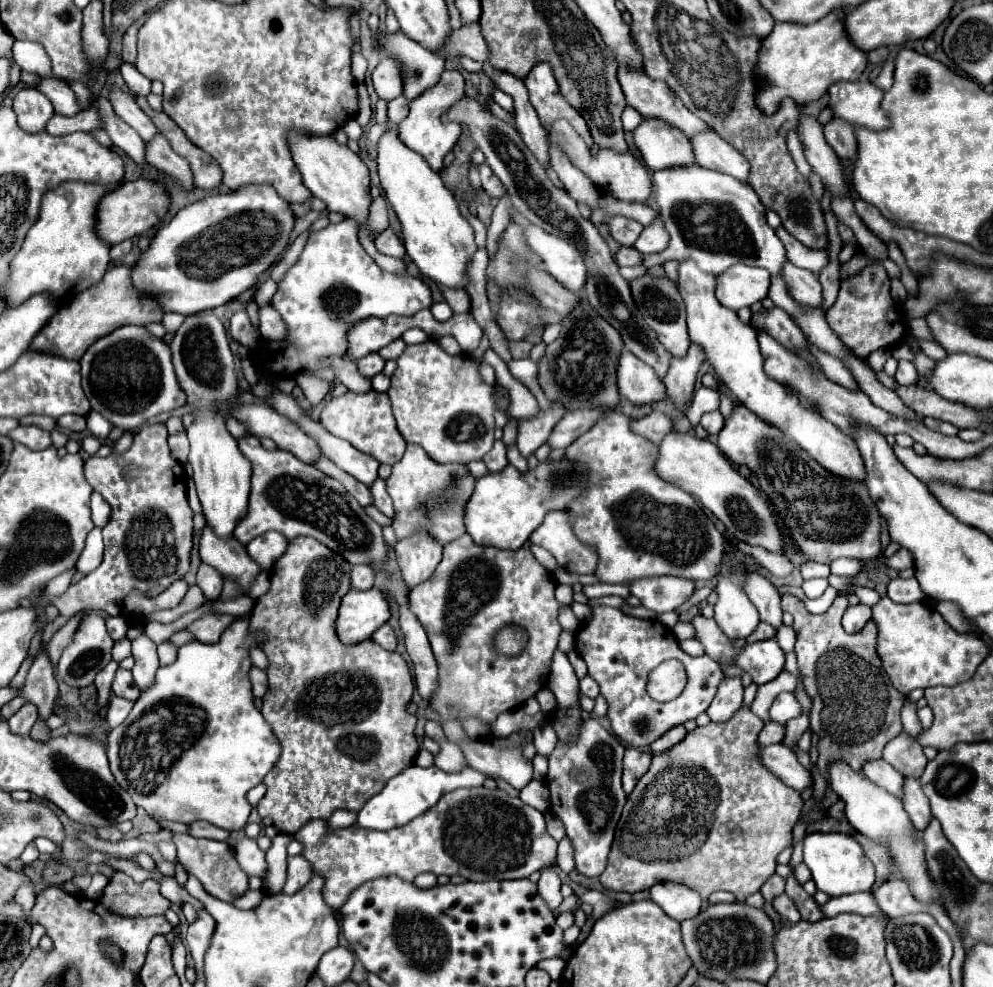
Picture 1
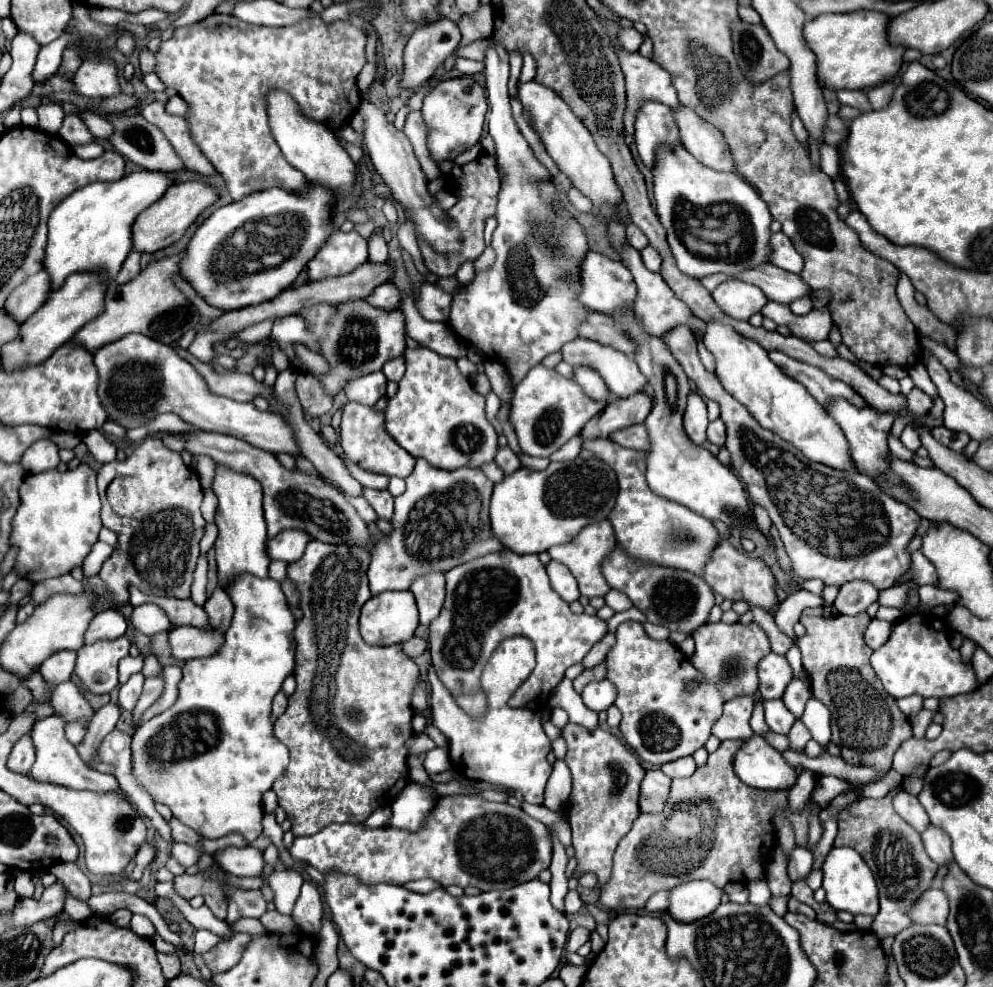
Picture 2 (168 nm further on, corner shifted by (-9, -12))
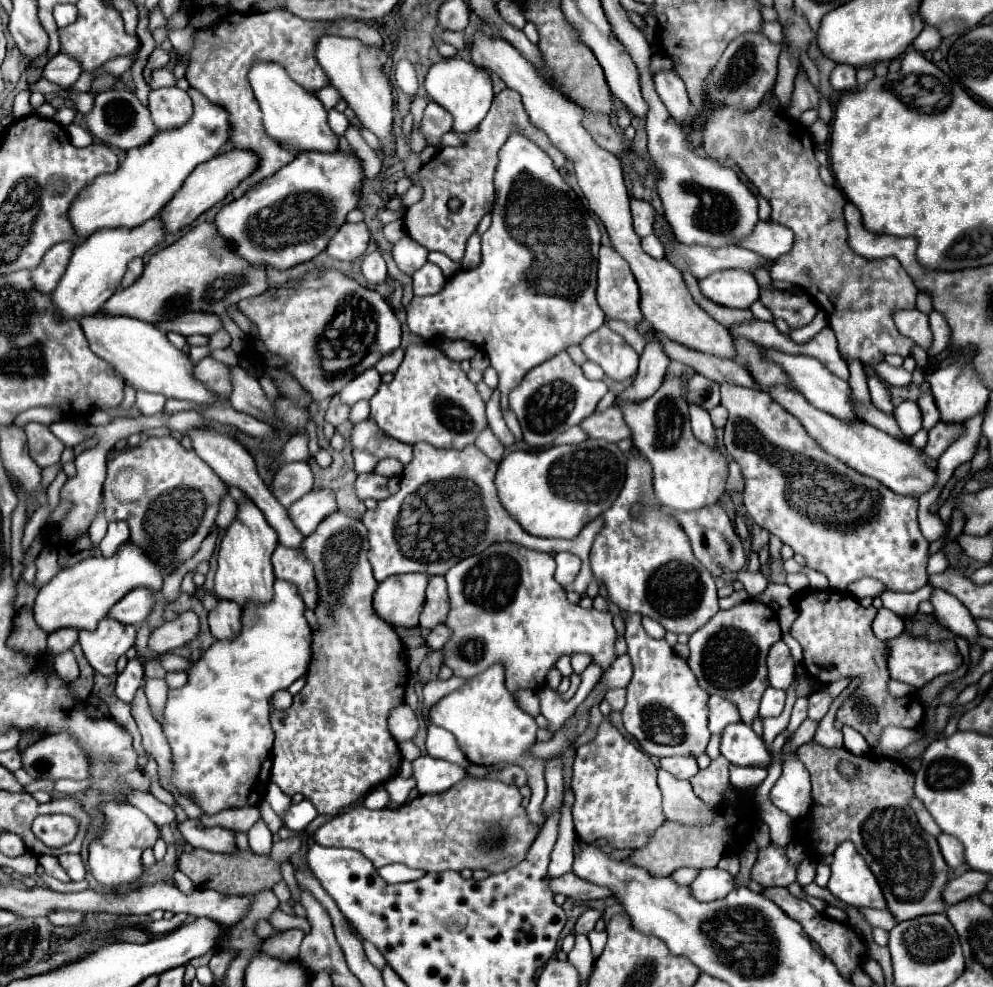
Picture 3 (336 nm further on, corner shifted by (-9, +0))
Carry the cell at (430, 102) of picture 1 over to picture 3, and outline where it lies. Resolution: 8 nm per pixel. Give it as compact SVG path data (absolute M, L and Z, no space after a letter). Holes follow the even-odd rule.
M446 58L446 60L434 64L426 74L424 88L434 102L438 102L444 110L448 110L452 114L452 118L454 118L452 130L458 134L476 130L492 104L492 80L490 80L488 72L462 58Z

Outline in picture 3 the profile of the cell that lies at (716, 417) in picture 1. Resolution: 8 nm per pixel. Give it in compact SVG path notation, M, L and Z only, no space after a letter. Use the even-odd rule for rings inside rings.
M716 406L714 410L710 410L710 418L712 418L714 428L724 428L724 424L728 420L728 412L724 406Z

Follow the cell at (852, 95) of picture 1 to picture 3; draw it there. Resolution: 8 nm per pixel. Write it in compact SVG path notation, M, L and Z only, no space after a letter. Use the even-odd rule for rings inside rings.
M836 64L836 68L830 74L830 84L838 92L856 90L856 68L848 64Z

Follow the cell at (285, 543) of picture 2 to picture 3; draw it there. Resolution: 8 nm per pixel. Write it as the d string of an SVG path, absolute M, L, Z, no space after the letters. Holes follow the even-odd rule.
M312 490L288 508L288 516L302 536L310 536L316 526L336 510L336 500L330 490Z

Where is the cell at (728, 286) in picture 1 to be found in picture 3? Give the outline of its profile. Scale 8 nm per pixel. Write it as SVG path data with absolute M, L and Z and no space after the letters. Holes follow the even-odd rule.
M746 270L714 272L700 282L700 290L712 302L732 308L750 308L760 298L756 278Z

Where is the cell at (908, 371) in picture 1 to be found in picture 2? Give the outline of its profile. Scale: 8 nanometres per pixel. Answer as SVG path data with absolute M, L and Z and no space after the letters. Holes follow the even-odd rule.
M914 388L908 394L908 410L914 414L914 418L922 418L922 414L928 414L932 406L932 398L924 394L920 388Z

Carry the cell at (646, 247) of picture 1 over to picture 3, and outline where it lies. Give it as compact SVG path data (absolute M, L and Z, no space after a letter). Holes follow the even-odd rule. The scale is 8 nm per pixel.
M654 234L642 238L642 248L646 254L650 254L652 258L664 258L664 250L662 244L658 242L658 238L654 238Z

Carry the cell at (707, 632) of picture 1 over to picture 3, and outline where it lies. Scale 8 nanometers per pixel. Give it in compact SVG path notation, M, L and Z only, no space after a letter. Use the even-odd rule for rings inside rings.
M748 600L730 610L720 610L690 636L688 666L708 694L718 694L734 702L740 710L742 722L752 724L758 716L760 698L768 688L766 654L770 646L780 640L780 636L782 630L776 610L768 604Z

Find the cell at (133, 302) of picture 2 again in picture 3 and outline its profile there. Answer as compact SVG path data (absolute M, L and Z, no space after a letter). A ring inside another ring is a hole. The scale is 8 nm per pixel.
M200 224L178 242L152 254L142 276L132 286L116 290L100 312L106 316L130 316L150 324L168 322L188 312L212 312L222 314L222 322L226 322L230 320L226 304L260 296L266 288L264 268L254 268L238 258L226 240L216 234L214 224Z

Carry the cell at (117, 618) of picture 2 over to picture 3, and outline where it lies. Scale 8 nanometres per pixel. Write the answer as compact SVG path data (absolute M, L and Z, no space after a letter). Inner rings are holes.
M146 588L130 590L130 594L120 598L120 602L116 602L116 606L108 610L108 616L122 624L138 626L146 620L150 608L152 608L152 594Z

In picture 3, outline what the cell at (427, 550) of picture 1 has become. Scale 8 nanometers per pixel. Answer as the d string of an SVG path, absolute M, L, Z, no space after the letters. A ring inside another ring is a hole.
M430 576L428 588L426 588L426 602L420 614L420 626L432 630L434 626L442 624L448 614L448 592L446 592L446 580L442 576Z

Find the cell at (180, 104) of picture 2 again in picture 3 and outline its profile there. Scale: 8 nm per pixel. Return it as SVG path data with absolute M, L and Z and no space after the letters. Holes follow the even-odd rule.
M188 90L194 102L194 114L182 128L172 132L160 132L152 138L150 144L142 148L134 148L126 154L124 162L116 172L96 176L88 186L84 186L74 198L68 220L72 222L74 234L78 238L76 244L82 244L90 234L102 228L126 228L132 230L144 224L150 218L156 218L166 202L176 194L188 174L202 162L216 156L216 152L228 140L228 116L226 112L208 102L198 90Z

